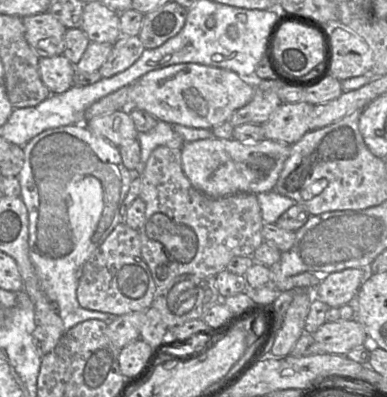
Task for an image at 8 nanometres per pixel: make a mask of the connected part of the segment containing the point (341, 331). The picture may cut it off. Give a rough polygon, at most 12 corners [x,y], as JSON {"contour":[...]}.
{"contour":[[356,318],[325,322],[313,333],[321,353],[346,355],[370,344]]}

